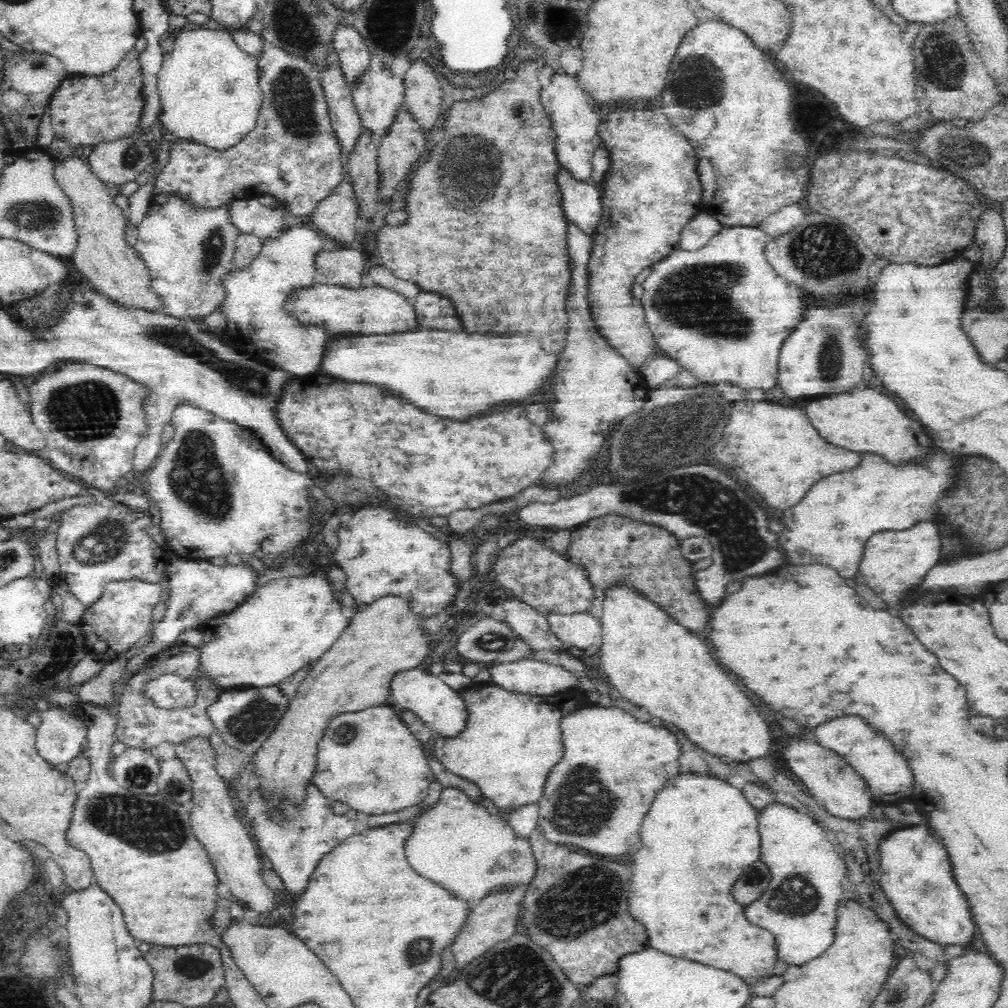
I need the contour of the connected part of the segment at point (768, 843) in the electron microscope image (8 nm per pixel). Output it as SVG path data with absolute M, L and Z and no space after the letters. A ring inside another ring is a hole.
M774 801L764 807L758 814L758 826L761 837L761 858L772 870L772 884L764 894L746 905L746 917L758 926L764 926L776 936L778 959L788 965L801 965L818 958L833 943L833 926L836 922L836 911L844 891L847 889L847 866L836 852L834 844L828 840L828 829L816 822L816 818L800 812L798 808Z

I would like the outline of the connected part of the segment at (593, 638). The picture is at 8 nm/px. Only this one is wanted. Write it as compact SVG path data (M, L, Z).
M588 611L572 614L547 614L551 631L564 643L568 654L584 660L601 648L601 619Z

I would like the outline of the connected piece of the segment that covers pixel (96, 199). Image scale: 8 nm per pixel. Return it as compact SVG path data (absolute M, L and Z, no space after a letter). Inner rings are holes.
M74 153L64 160L56 160L53 175L58 188L71 206L77 239L70 257L78 271L84 272L83 279L94 290L125 306L148 307L161 311L160 303L149 290L148 273L144 264L133 247L128 246L125 241L127 218L124 211L114 203L115 196L110 193L110 187L92 172L88 160L84 161Z

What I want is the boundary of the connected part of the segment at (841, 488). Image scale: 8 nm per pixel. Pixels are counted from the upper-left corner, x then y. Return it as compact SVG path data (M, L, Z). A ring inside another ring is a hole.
M936 448L936 454L928 457L922 465L904 466L892 466L877 454L861 453L860 462L852 470L820 478L796 506L792 506L788 512L782 512L778 518L786 528L778 534L778 544L786 554L786 562L832 566L842 578L852 578L858 572L864 543L873 534L887 530L906 530L920 519L935 522L935 500L953 483L957 465L952 460L956 454L948 456L938 450Z

